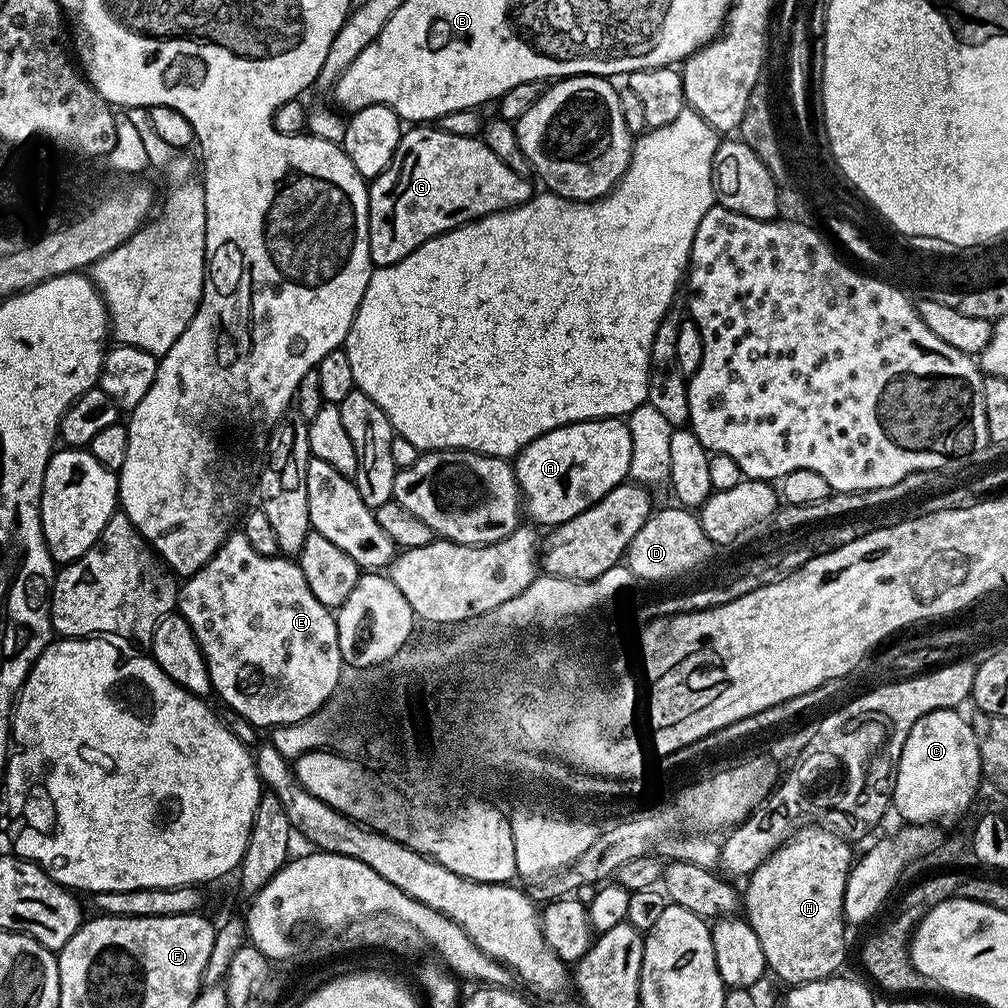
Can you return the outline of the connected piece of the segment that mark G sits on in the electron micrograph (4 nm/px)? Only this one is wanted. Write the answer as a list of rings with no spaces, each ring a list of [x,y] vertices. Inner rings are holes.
[[[412,126],[403,133],[392,155],[390,166],[371,181],[368,189],[368,237],[373,265],[393,264],[418,250],[422,242],[460,228],[472,220],[481,220],[492,212],[516,208],[534,195],[531,179],[520,176],[488,149],[476,136],[455,136],[439,126]]]

